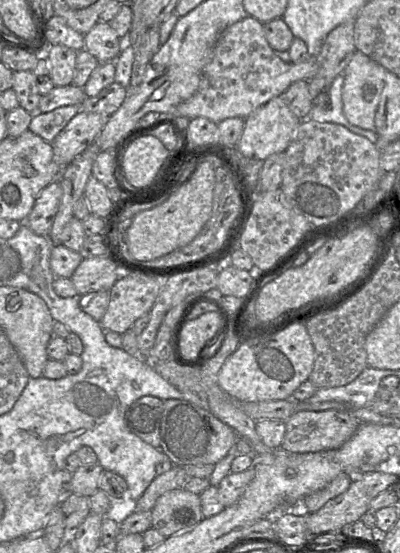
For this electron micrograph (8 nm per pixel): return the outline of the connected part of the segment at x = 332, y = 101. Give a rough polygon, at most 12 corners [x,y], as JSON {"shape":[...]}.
{"shape":[[343,74],[316,96],[308,118],[331,122],[376,143],[380,135],[351,124],[343,111]]}

